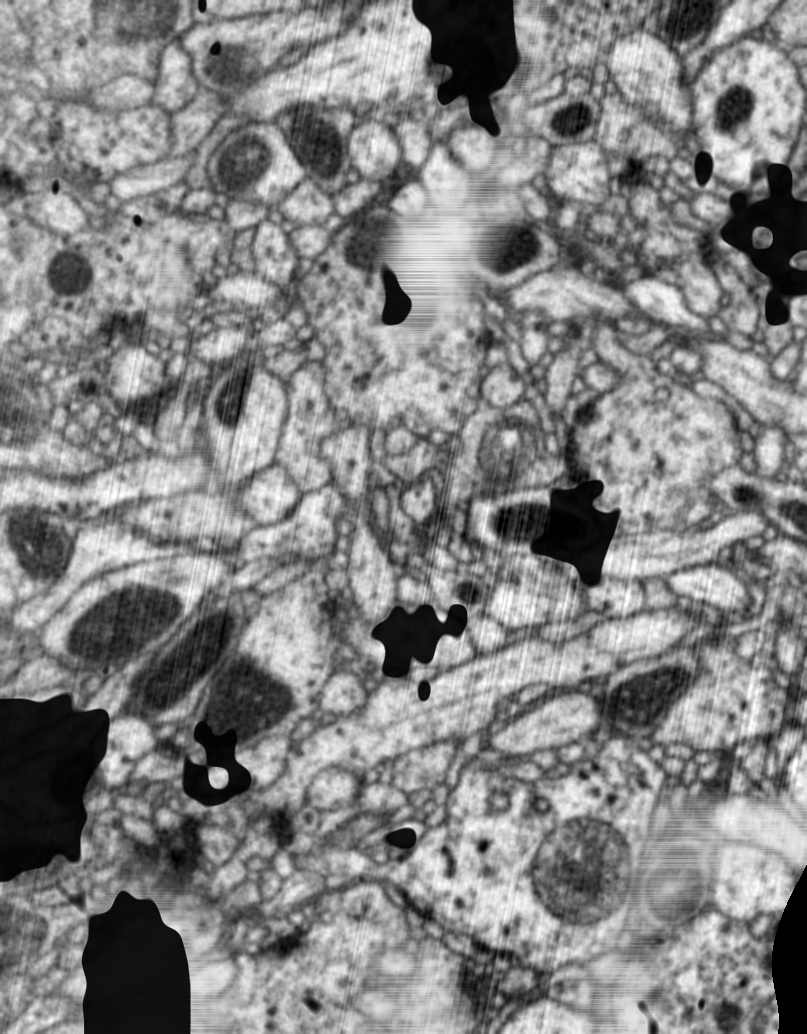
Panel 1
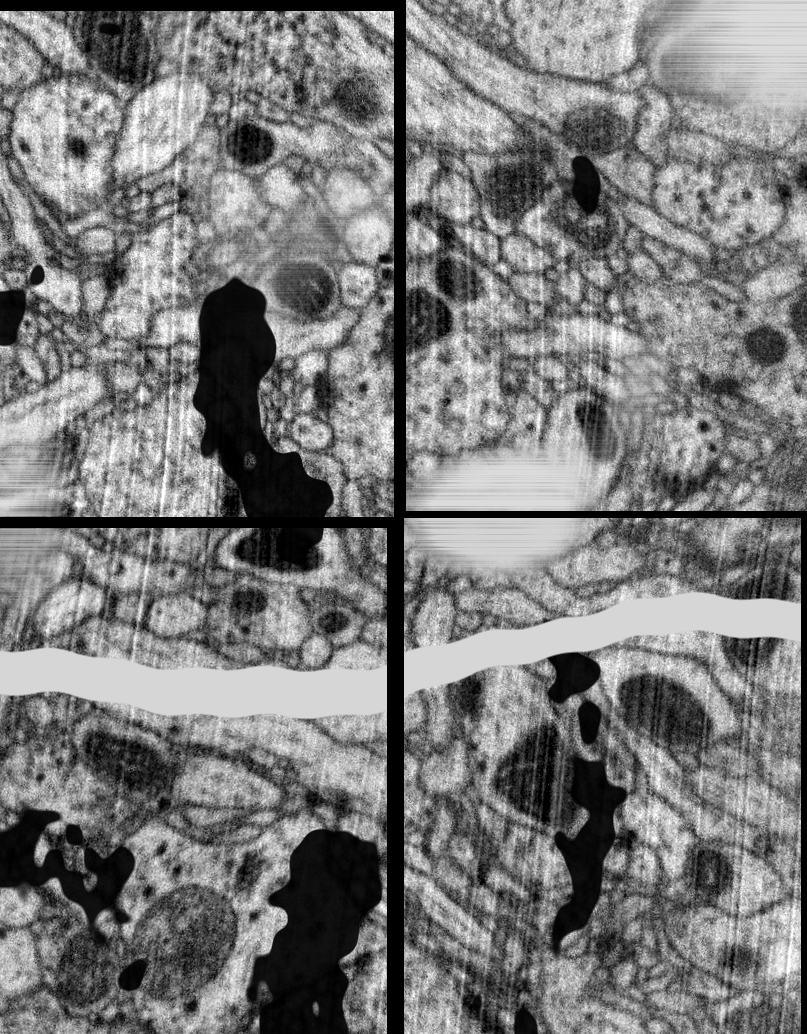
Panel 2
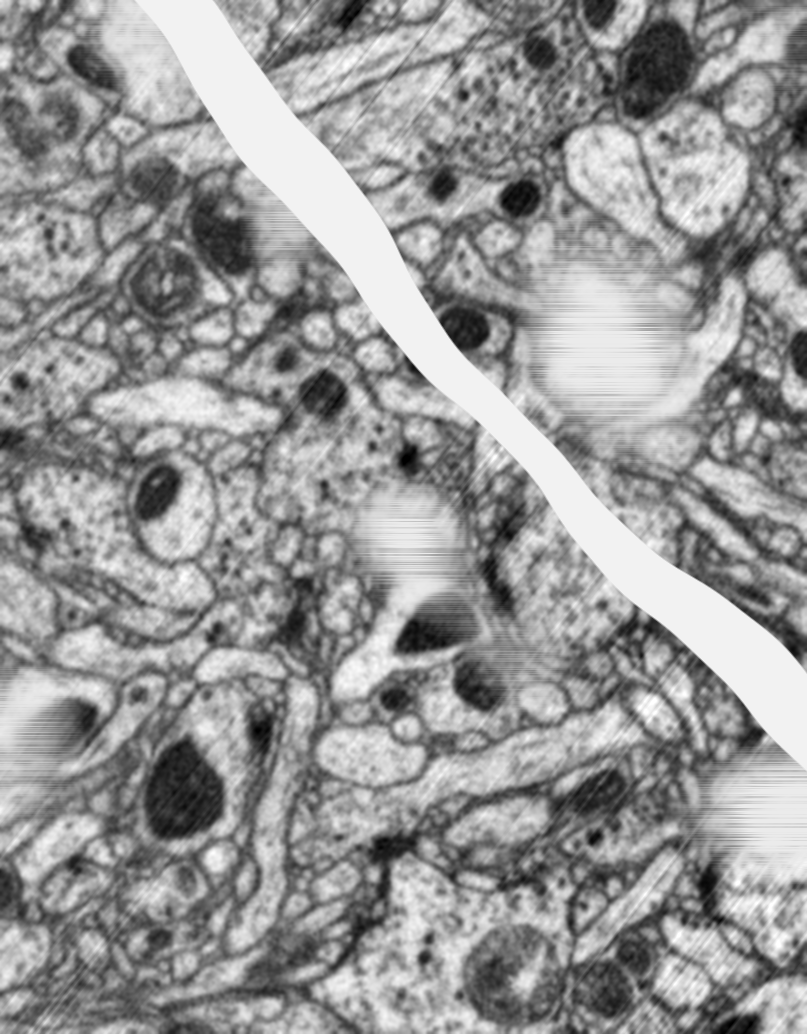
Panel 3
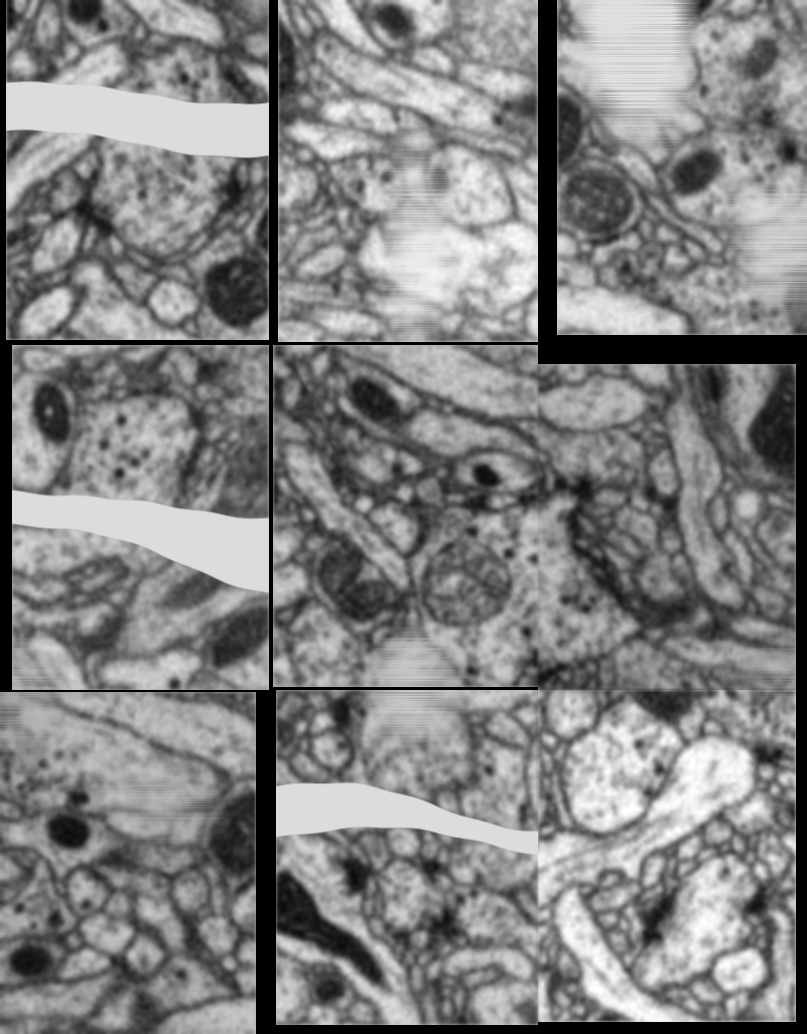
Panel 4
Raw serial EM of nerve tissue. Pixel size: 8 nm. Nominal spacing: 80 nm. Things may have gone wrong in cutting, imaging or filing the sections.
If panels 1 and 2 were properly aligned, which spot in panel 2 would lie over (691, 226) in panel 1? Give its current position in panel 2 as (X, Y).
(128, 256)

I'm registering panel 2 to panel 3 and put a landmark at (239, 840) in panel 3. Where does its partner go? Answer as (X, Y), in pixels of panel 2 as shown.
(476, 807)

